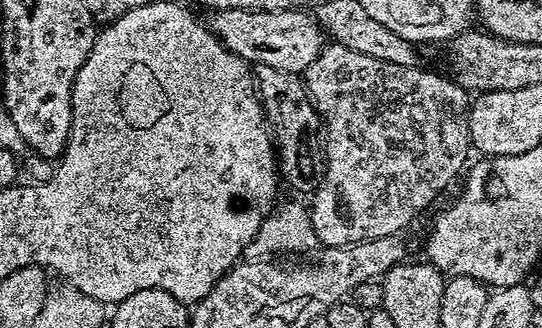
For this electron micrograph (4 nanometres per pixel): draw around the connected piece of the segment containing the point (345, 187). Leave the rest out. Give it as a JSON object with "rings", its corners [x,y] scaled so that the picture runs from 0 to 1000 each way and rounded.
{"rings":[[[605,134],[590,155],[590,165],[579,183],[579,195],[572,195],[568,210],[561,216],[557,229],[561,265],[566,268],[568,290],[576,296],[579,329],[590,348],[594,433],[598,421],[594,540],[574,595],[572,649],[585,729],[600,753],[651,750],[675,732],[697,732],[705,720],[738,713],[744,704],[744,689],[756,686],[810,598],[812,579],[823,576],[841,540],[845,540],[843,546],[851,540],[852,521],[858,515],[856,491],[862,488],[863,470],[867,473],[867,424],[863,415],[865,290],[832,235],[821,232],[817,238],[815,229],[803,226],[797,213],[775,210],[773,198],[720,195],[712,183],[690,183],[690,171],[668,171],[668,159],[653,159],[637,140]]]}

